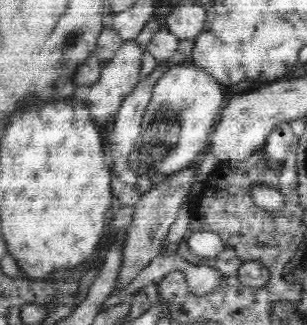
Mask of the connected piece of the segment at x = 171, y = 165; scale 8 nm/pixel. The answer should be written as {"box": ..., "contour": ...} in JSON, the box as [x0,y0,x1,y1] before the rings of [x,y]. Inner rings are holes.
{"box":[132,61,226,182],"contour":[[[190,61],[167,69],[152,86],[151,98],[143,114],[139,138],[135,138],[132,154],[141,160],[137,168],[134,168],[139,177],[147,176],[149,180],[153,179],[155,182],[156,178],[175,174],[187,164],[191,164],[208,145],[208,138],[220,120],[226,101],[226,93],[221,89],[221,83]]]}

